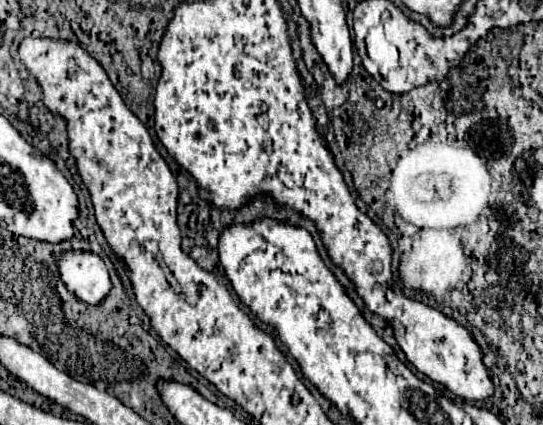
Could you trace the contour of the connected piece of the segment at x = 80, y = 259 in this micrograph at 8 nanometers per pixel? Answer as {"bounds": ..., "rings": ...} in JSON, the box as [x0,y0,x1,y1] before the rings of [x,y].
{"bounds":[58,252,112,304],"rings":[[[64,252],[58,266],[66,288],[82,302],[100,304],[112,290],[112,280],[104,260],[92,252]]]}

